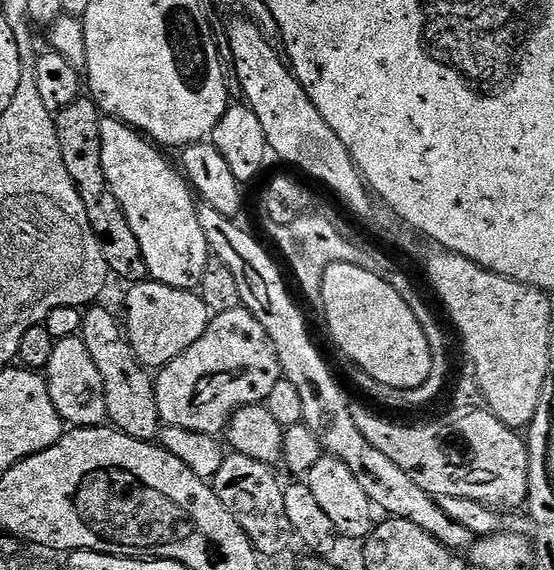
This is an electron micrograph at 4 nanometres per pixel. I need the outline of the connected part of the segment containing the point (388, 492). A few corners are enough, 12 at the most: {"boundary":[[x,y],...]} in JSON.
{"boundary":[[199,212],[209,252],[266,329],[303,423],[389,516],[451,551],[470,529],[354,425],[353,404],[275,261],[233,216]]}

